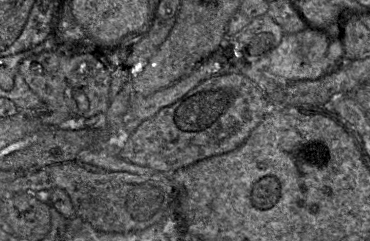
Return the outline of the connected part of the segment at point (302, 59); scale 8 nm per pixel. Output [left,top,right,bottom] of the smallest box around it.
[251,29,344,82]

